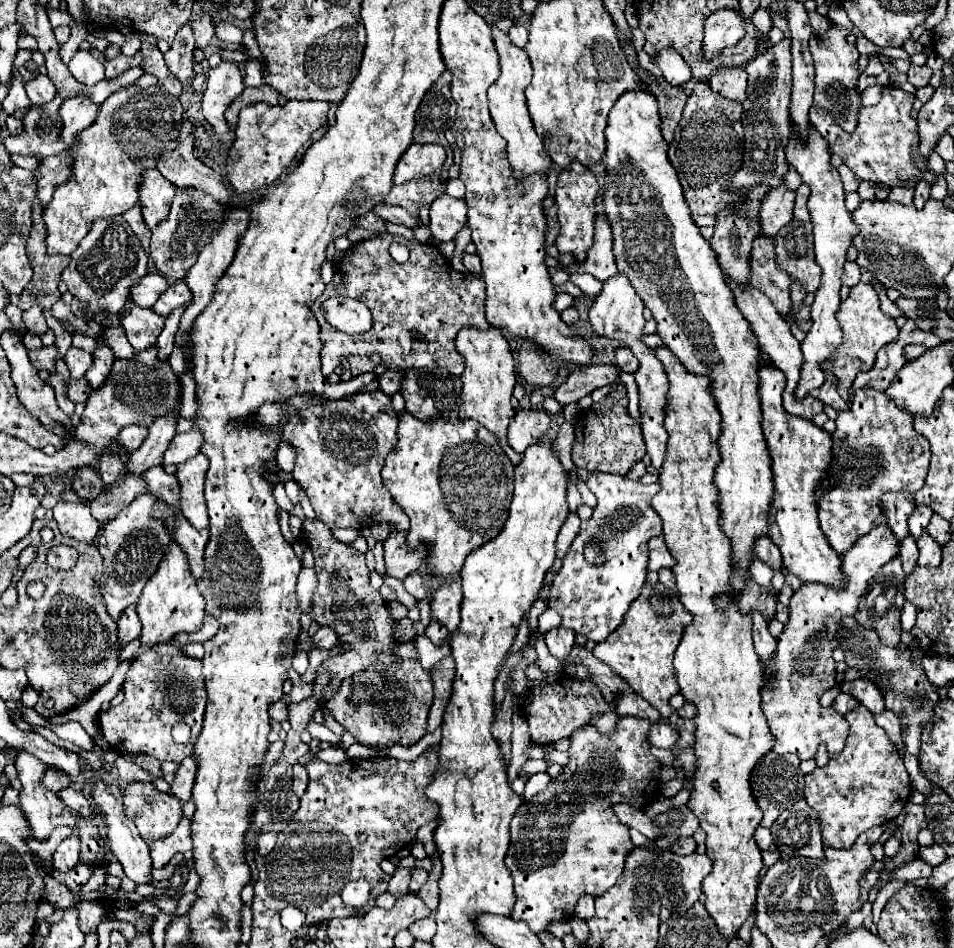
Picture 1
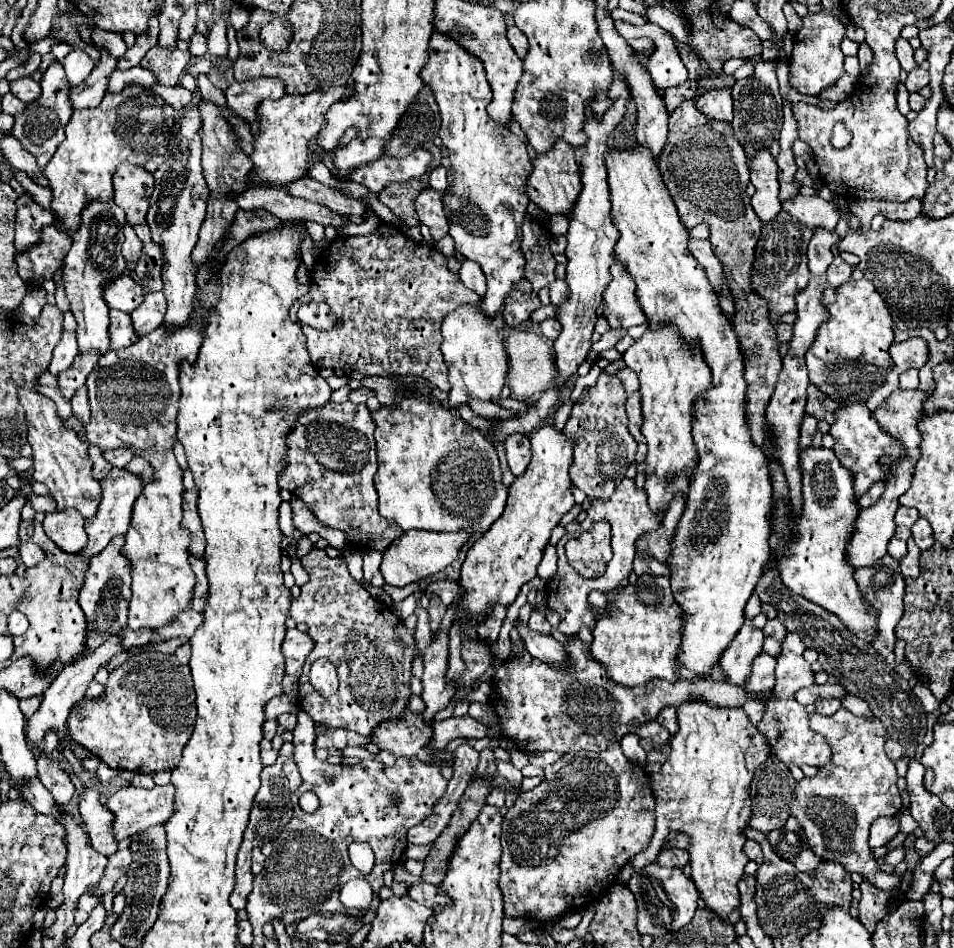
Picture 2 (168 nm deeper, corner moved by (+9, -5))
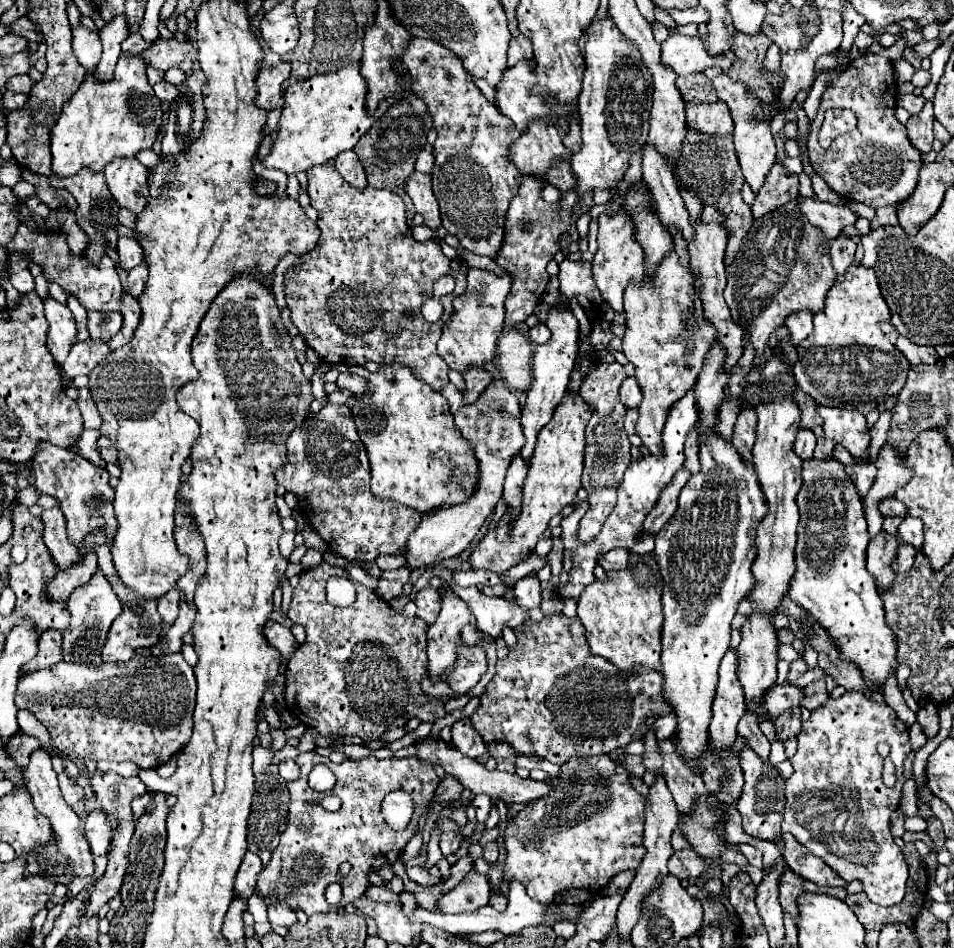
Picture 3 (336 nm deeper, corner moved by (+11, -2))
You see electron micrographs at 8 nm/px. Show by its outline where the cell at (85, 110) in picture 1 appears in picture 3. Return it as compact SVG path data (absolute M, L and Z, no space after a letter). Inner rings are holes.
M117 16L101 30L99 38L103 44L103 56L101 56L99 66L93 70L93 76L97 76L97 82L113 78L113 70L115 70L117 58L121 54L121 42L127 38L127 28L129 26L127 26L125 18Z

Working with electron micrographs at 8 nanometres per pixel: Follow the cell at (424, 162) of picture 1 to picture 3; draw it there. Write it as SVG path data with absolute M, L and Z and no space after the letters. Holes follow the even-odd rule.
M353 150L341 152L335 158L335 168L339 170L339 174L353 186L353 188L367 188L367 176L365 176L365 168L361 164L361 160L357 158L357 154Z

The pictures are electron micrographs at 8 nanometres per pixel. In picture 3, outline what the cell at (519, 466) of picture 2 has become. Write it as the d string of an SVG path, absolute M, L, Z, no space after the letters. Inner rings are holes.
M515 454L513 462L509 464L509 470L507 470L505 490L503 490L503 500L505 500L507 506L513 508L513 514L517 514L519 506L521 506L525 476L527 476L527 464L521 458L521 454Z

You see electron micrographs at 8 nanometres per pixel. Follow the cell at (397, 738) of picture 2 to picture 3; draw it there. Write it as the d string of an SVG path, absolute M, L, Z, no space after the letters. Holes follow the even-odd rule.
M431 736L419 740L415 744L417 748L417 758L421 758L421 762L429 762L429 764L437 764L441 768L445 768L447 774L455 776L467 790L471 790L473 794L487 794L491 798L501 798L505 802L531 802L535 798L545 796L551 786L547 782L535 782L531 778L521 778L517 774L509 774L509 772L499 772L499 770L487 770L483 764L479 764L473 758L467 758L465 754L461 754L457 748L453 748L449 742L445 740L435 740Z

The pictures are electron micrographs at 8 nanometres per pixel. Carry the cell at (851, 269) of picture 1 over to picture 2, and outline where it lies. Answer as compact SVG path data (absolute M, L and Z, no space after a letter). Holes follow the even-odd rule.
M835 257L833 263L827 269L827 283L831 287L839 287L843 285L847 279L851 277L851 265L845 263L841 257Z

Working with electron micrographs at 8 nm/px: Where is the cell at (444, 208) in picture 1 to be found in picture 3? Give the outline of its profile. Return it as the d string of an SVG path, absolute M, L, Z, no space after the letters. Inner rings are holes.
M421 172L411 174L407 178L405 192L413 200L415 210L425 218L425 226L429 226L431 230L437 230L441 226L441 214L439 214L437 198L431 190L431 176L421 174Z

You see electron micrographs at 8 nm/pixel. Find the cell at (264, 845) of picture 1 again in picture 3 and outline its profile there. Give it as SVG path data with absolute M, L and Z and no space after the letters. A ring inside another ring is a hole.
M247 852L241 866L239 866L239 872L237 872L237 882L235 882L235 892L247 900L251 894L253 894L253 888L255 888L255 880L257 880L257 874L261 872L263 864L261 864L261 858L255 854L255 852Z

